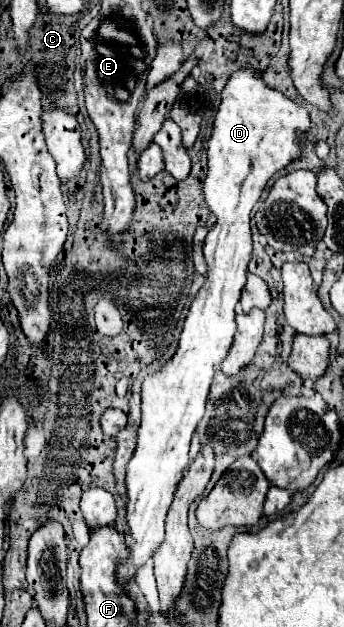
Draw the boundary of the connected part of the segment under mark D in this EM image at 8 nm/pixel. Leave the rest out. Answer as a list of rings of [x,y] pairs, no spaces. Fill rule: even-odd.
[[[238,70],[230,76],[228,84],[222,90],[222,102],[220,108],[214,116],[214,126],[212,126],[212,136],[208,140],[208,174],[204,180],[204,196],[210,206],[210,212],[216,214],[216,224],[208,232],[206,242],[204,242],[204,258],[208,264],[208,274],[206,282],[196,294],[180,340],[174,356],[166,360],[156,372],[148,374],[144,384],[142,384],[142,420],[138,426],[138,436],[136,436],[136,450],[126,464],[126,518],[130,526],[130,538],[132,544],[128,546],[128,556],[118,562],[116,566],[116,578],[122,588],[126,588],[136,572],[146,564],[148,558],[158,550],[164,538],[164,518],[170,510],[170,502],[174,498],[174,490],[178,482],[182,480],[184,470],[188,468],[190,462],[190,440],[192,434],[204,416],[204,406],[206,406],[206,396],[208,388],[214,376],[214,368],[226,358],[234,332],[236,332],[236,322],[234,322],[234,306],[240,300],[240,292],[246,284],[246,272],[248,272],[248,262],[252,256],[252,236],[250,236],[250,210],[252,206],[260,200],[260,194],[266,186],[266,182],[288,166],[292,160],[300,156],[300,150],[304,144],[304,134],[310,128],[310,118],[308,110],[294,100],[286,98],[282,92],[266,86],[254,70]]]

